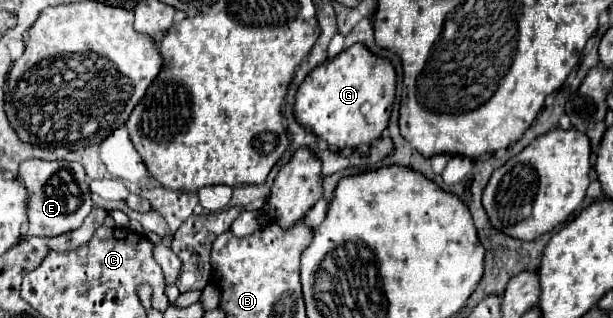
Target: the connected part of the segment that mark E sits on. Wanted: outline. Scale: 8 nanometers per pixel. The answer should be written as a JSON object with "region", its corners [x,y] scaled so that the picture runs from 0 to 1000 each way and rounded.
{"region":[[[42,503],[33,516],[33,553],[46,597],[46,717],[42,748],[85,748],[124,723],[150,660],[147,591],[137,528],[127,509],[75,509]]]}

